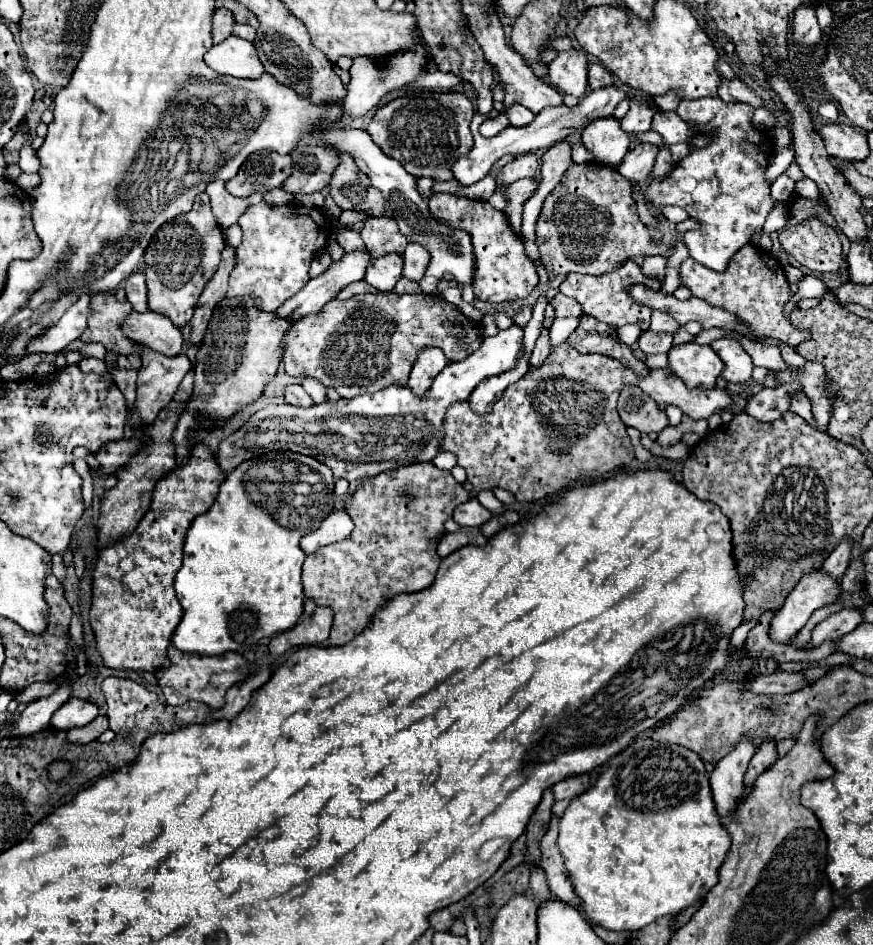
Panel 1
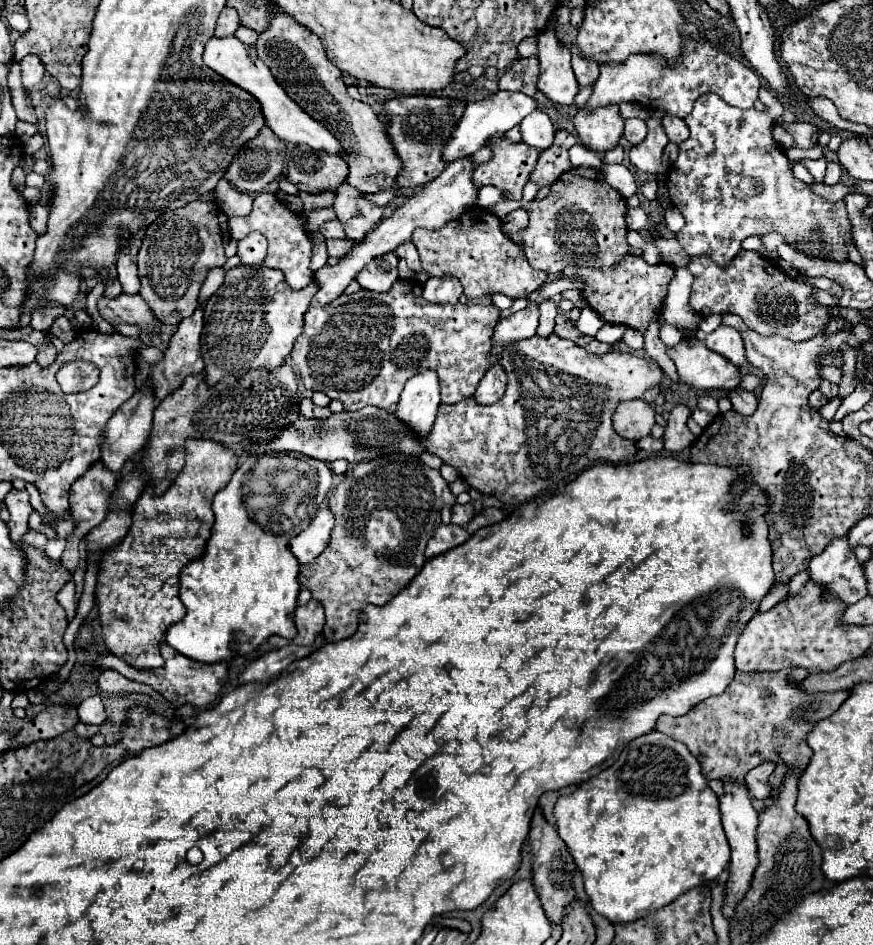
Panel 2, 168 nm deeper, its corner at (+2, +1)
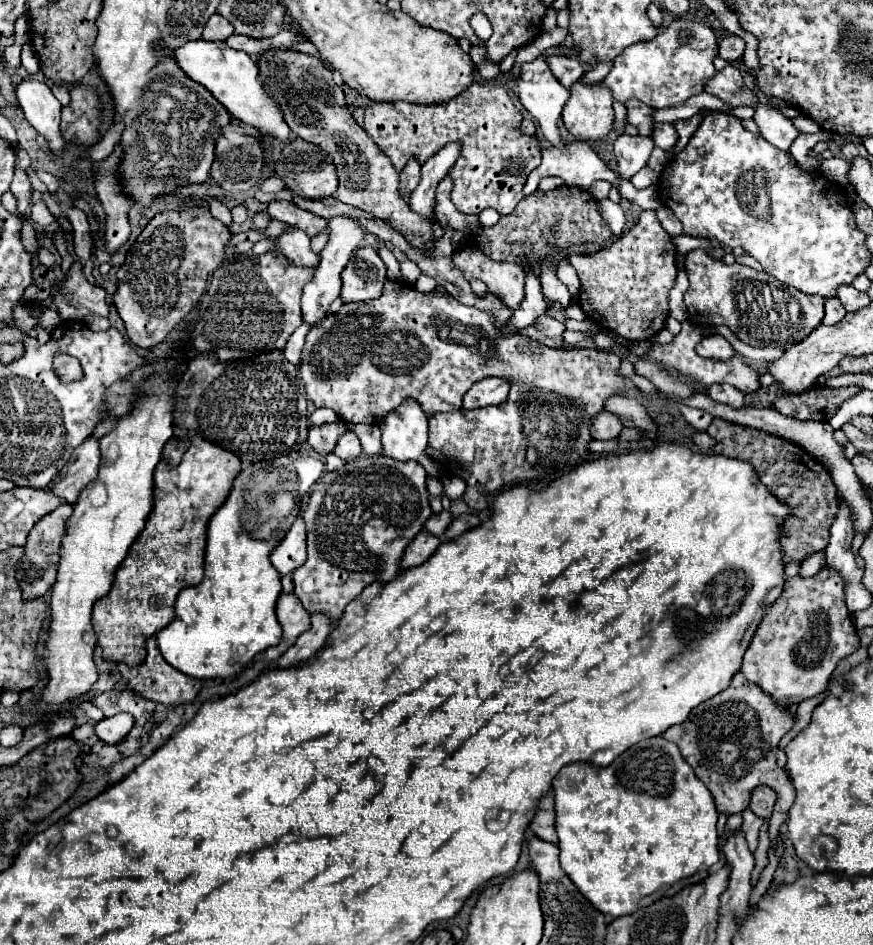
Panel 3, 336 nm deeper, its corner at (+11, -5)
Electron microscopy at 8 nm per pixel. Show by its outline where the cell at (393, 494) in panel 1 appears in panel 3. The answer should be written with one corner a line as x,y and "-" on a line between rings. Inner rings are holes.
362,456
362,458
356,458
356,460
350,460
346,462
346,466
342,470
336,470
336,472
328,472
320,478
320,482
314,484
312,488
314,492
310,494
310,500
308,500
308,508
306,512
302,514
304,522
306,522
306,528
308,528
308,560
296,568
292,572
292,582
294,582
294,594
302,600
304,608
310,612
310,614
316,614
316,612
322,612
326,614
332,624
336,624
342,614
344,614
344,608
346,604
360,596
360,592
370,586
372,582
392,582
398,574
400,574
400,560
402,560
402,554
406,552
406,546
416,538
416,534
420,534
424,530
424,524
428,522
428,518
432,516
432,510
430,510
430,494
428,494
428,488
426,488
426,472
424,468
418,464
418,462
398,462
396,458
390,458
390,456

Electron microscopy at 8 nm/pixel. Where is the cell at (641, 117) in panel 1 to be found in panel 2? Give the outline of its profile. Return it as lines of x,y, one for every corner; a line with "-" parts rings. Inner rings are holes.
631,118
631,120
625,120
625,140
629,144
641,144
645,140
645,134
647,134
647,126
643,120
637,120
637,118

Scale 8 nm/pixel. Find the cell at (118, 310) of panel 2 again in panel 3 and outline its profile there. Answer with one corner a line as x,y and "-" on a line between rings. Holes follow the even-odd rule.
74,262
66,280
62,282
58,294
54,296
58,306
58,314
64,320
80,320
90,314
98,314
108,318
108,304
106,304
106,290
90,284
84,274
80,262

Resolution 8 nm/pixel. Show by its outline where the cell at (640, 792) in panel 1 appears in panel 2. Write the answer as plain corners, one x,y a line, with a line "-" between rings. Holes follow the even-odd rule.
657,730
645,734
645,736
639,736
635,740
631,740
625,750
621,752
619,760
609,766
607,770
603,770
601,774
589,778
587,782
579,784
575,792
571,794
565,794
561,796
557,802
555,802
555,808
553,808
553,814
555,814
555,820
557,820
557,830
563,838
563,842
567,844
571,856
575,858
575,864
579,866
581,874
583,874
583,882
585,882
585,892
589,894
591,898
591,904
593,908
603,914
607,920
611,922
631,922
631,920
637,920
637,918
643,918
645,914
653,912
655,908
661,908
665,904
669,904
671,900
675,900
677,896
681,896
683,892
691,890
691,888
697,888
701,884
707,884
711,880
715,880
729,864
729,858
731,858
731,850
729,850
729,842
725,838
725,832
721,828
721,814
719,814
719,798
715,796
715,792
709,788
705,776
701,774
701,766
697,762
697,758
689,752
689,748
683,744
683,742
677,742
673,738
669,738
667,734
661,734

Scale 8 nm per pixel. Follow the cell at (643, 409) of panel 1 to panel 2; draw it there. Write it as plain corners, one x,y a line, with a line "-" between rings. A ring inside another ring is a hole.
645,400
621,402
613,414
613,430
627,440
641,440
649,436
655,424
655,410

